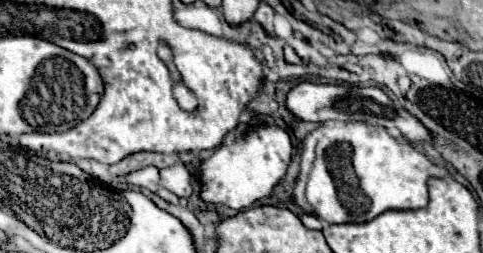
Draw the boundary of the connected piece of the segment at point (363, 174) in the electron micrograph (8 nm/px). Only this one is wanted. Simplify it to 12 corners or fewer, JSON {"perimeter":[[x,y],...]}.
{"perimeter":[[325,121],[304,139],[295,203],[321,144],[337,193],[327,223],[427,207],[427,179],[449,171],[397,127]]}

